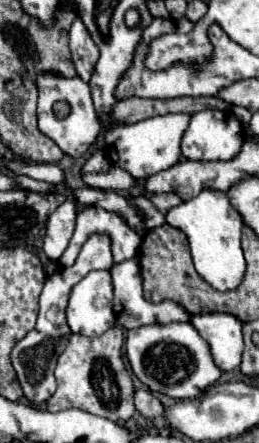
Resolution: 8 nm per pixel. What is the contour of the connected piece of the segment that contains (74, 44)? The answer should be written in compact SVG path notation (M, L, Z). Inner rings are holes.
M79 18L71 24L71 30L69 30L69 50L71 50L71 60L75 64L77 74L87 82L97 62L97 46L89 38L89 32L85 30Z

